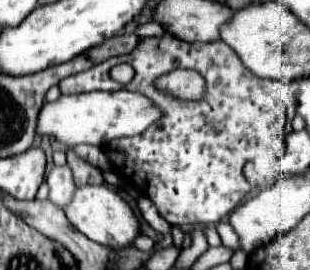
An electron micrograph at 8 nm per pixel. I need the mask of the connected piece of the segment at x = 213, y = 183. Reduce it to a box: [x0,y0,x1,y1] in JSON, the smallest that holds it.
[59,37,285,225]

